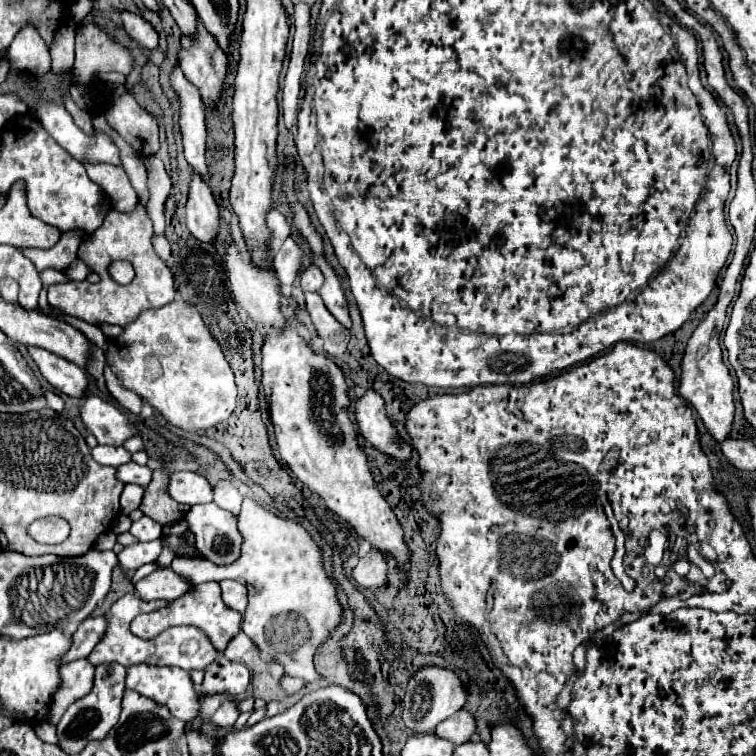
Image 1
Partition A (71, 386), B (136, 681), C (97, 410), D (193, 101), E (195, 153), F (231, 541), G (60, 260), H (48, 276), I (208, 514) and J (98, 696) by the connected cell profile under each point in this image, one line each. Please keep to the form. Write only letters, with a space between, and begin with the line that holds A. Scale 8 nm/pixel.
A
B
C
D E
F I
G
H
J

